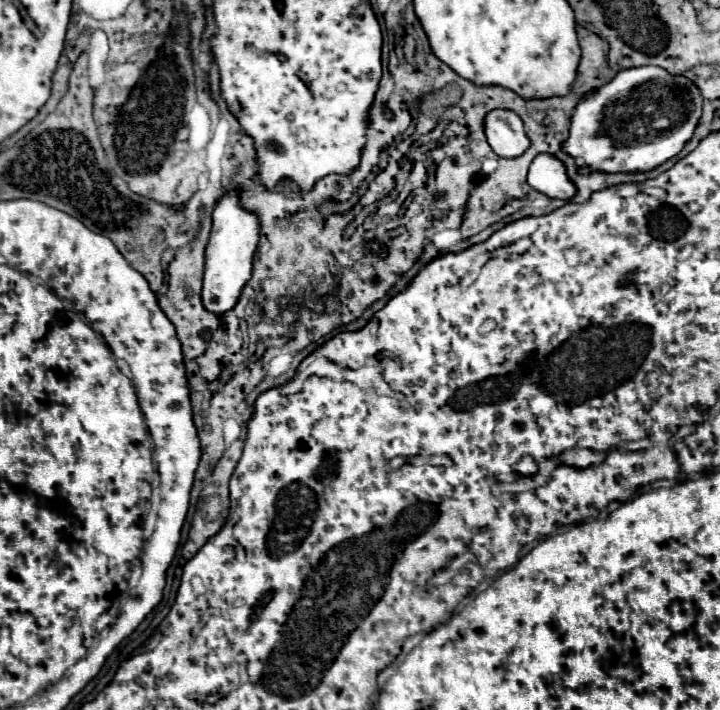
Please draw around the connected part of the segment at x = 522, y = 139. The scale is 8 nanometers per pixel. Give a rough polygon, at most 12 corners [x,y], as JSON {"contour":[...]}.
{"contour":[[512,110],[486,114],[486,140],[502,158],[530,146]]}

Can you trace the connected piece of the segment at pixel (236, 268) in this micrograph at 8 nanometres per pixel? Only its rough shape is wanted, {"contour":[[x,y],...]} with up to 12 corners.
{"contour":[[238,186],[212,212],[202,302],[216,314],[252,276],[258,218]]}

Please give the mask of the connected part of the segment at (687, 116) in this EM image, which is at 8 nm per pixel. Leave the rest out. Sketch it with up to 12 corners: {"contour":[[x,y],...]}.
{"contour":[[620,70],[572,112],[578,174],[650,172],[692,138],[702,96]]}

